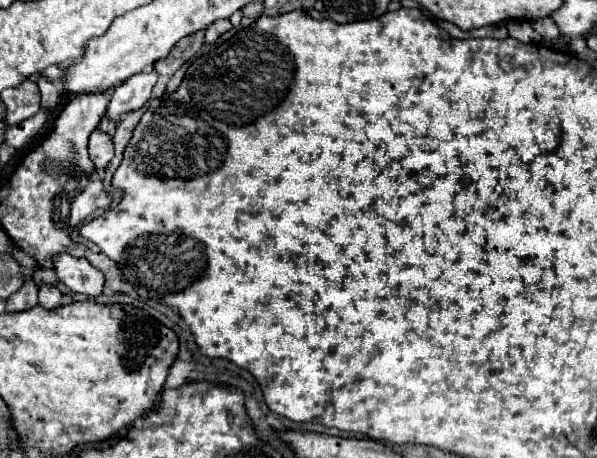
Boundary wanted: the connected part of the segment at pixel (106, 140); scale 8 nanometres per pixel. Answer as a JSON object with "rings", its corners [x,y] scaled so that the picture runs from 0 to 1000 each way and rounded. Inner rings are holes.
{"rings":[[[159,284],[149,301],[149,341],[159,358],[159,367],[176,371],[179,358],[189,345],[189,306],[183,301],[183,293],[173,293],[166,284]]]}

